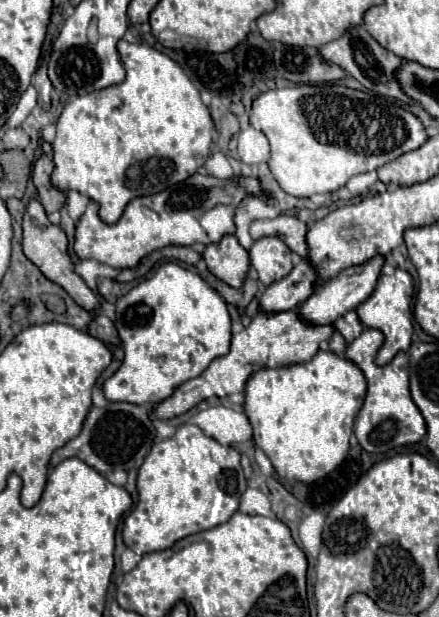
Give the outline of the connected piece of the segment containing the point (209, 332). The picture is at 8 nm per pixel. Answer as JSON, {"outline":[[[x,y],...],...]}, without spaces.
{"outline":[[[165,262],[157,272],[131,288],[125,296],[115,302],[115,328],[123,344],[123,364],[121,368],[105,380],[103,396],[111,402],[129,404],[157,404],[173,394],[173,390],[195,376],[199,376],[213,358],[225,356],[231,342],[231,318],[225,300],[213,290],[199,274],[179,266],[177,262]]]}

